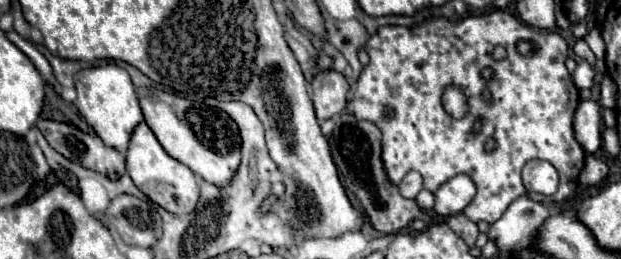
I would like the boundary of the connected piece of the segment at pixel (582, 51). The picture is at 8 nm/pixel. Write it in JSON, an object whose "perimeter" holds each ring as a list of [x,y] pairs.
{"perimeter":[[[577,40],[577,42],[575,42],[575,46],[573,46],[573,52],[575,52],[577,56],[585,58],[585,60],[587,60],[591,66],[595,66],[597,58],[595,58],[595,54],[591,52],[591,48],[585,44],[585,40]]]}

